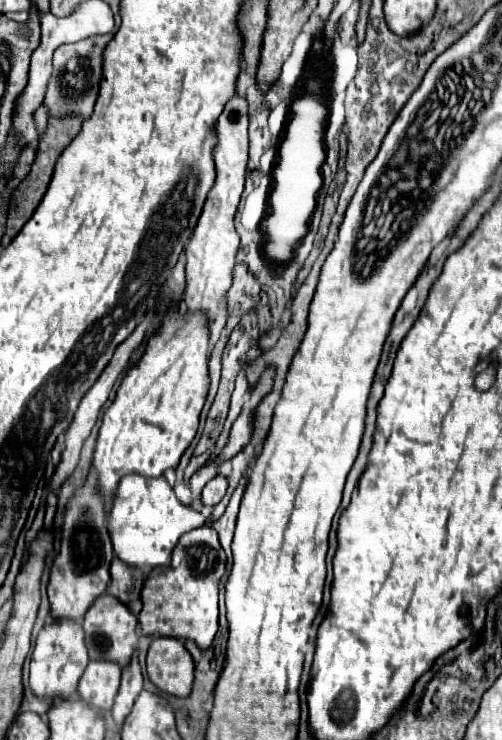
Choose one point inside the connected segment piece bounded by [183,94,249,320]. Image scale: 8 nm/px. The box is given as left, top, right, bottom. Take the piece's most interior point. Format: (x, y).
(211, 253)

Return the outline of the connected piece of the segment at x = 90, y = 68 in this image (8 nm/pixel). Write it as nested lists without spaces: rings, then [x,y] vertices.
[[[111,34],[103,36],[91,36],[87,40],[79,40],[75,44],[61,44],[53,54],[53,76],[47,86],[45,104],[49,106],[49,116],[71,116],[81,114],[83,118],[89,118],[97,100],[99,82],[101,82],[101,62],[103,62],[103,50],[107,42],[113,38]]]

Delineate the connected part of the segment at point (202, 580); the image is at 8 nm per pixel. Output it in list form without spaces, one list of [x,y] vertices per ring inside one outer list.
[[[213,526],[195,528],[179,540],[171,554],[171,566],[167,570],[151,570],[141,590],[143,608],[139,612],[139,624],[145,636],[171,636],[195,640],[201,648],[209,648],[217,634],[219,616],[219,580],[225,574],[225,552],[219,544]]]

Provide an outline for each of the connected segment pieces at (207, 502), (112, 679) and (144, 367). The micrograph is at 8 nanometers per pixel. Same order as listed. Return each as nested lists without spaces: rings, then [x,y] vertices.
[[[217,474],[217,476],[203,488],[203,496],[201,496],[203,512],[209,514],[211,508],[221,502],[221,498],[225,496],[225,492],[227,492],[227,476],[225,476],[225,474]]]
[[[91,660],[87,664],[87,670],[83,672],[83,678],[79,678],[77,692],[81,698],[95,708],[111,710],[115,694],[119,690],[121,682],[121,666],[115,666],[113,662],[95,662]]]
[[[171,304],[159,330],[149,338],[143,356],[135,366],[125,374],[117,396],[111,408],[103,416],[103,424],[99,430],[93,464],[99,474],[99,488],[103,494],[113,494],[119,480],[125,474],[139,472],[143,476],[157,478],[167,468],[177,468],[179,458],[193,442],[197,434],[199,414],[205,404],[209,392],[209,368],[207,368],[207,350],[209,350],[209,324],[203,314],[183,314],[181,304]]]

